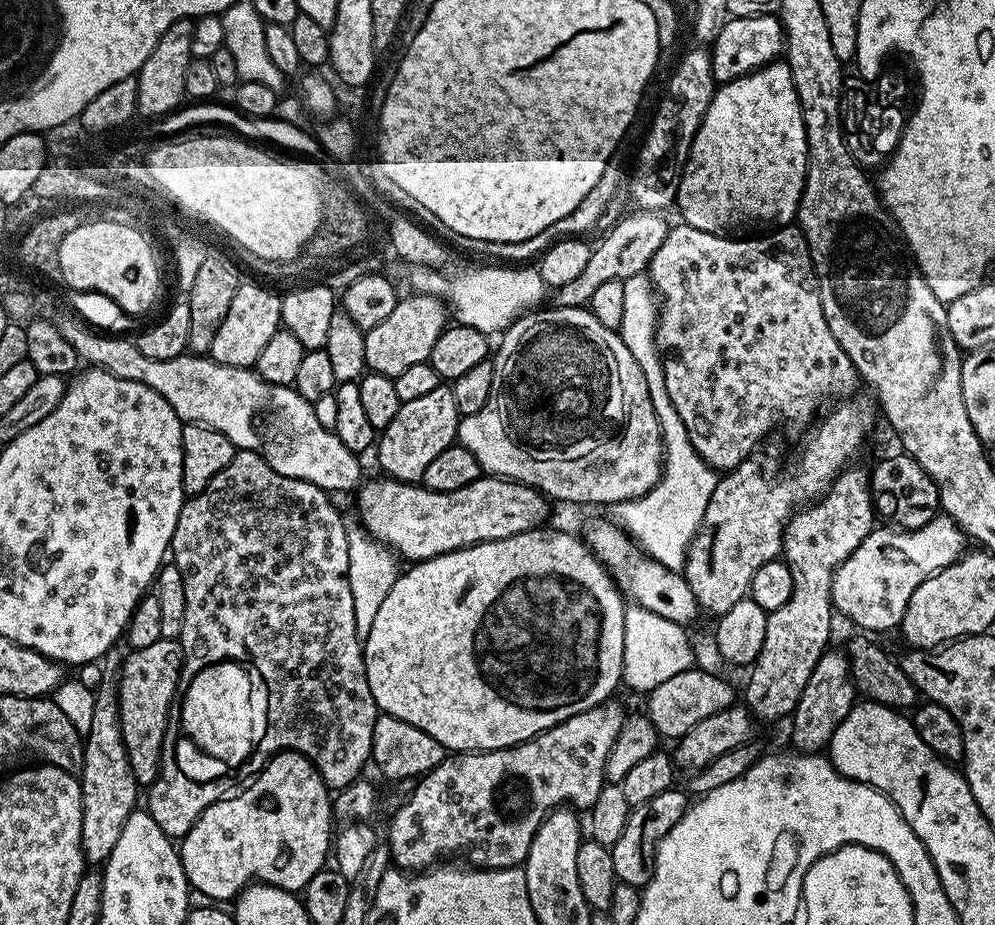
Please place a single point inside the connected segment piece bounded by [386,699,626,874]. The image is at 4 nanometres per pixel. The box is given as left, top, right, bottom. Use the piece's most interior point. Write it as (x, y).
(486, 806)

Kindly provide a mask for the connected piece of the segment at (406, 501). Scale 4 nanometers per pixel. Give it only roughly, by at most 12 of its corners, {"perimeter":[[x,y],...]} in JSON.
{"perimeter":[[484,474],[462,490],[365,479],[359,523],[408,562],[547,521],[549,497]]}

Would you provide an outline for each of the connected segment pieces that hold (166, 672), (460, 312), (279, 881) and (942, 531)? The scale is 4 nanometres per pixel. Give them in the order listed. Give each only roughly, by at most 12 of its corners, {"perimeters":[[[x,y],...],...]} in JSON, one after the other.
{"perimeters":[[[184,647],[120,667],[120,729],[137,785],[160,773]],[[409,267],[413,293],[455,323],[503,333],[541,303],[532,268]],[[282,750],[179,841],[189,885],[299,893],[334,840],[328,785]],[[943,514],[873,527],[837,566],[832,607],[868,634],[899,629],[914,590],[960,559]]]}

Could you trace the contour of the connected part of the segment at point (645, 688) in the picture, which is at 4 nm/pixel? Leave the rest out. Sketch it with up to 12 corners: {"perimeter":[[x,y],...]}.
{"perimeter":[[624,609],[622,680],[641,694],[693,667],[681,625]]}

